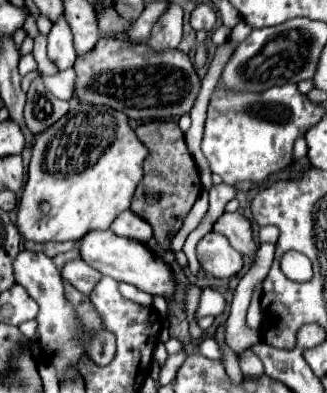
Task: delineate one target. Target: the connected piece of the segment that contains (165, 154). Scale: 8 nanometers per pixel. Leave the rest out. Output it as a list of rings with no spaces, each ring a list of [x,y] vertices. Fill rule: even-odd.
[[[149,122],[135,130],[137,138],[147,146],[149,156],[143,166],[143,180],[137,184],[137,190],[131,200],[131,210],[151,224],[153,234],[157,242],[167,248],[167,234],[177,232],[183,224],[183,218],[189,214],[191,206],[199,198],[203,186],[201,186],[201,174],[193,160],[193,156],[187,150],[185,136],[179,130],[177,122]],[[187,190],[189,190],[189,202],[187,202]]]

